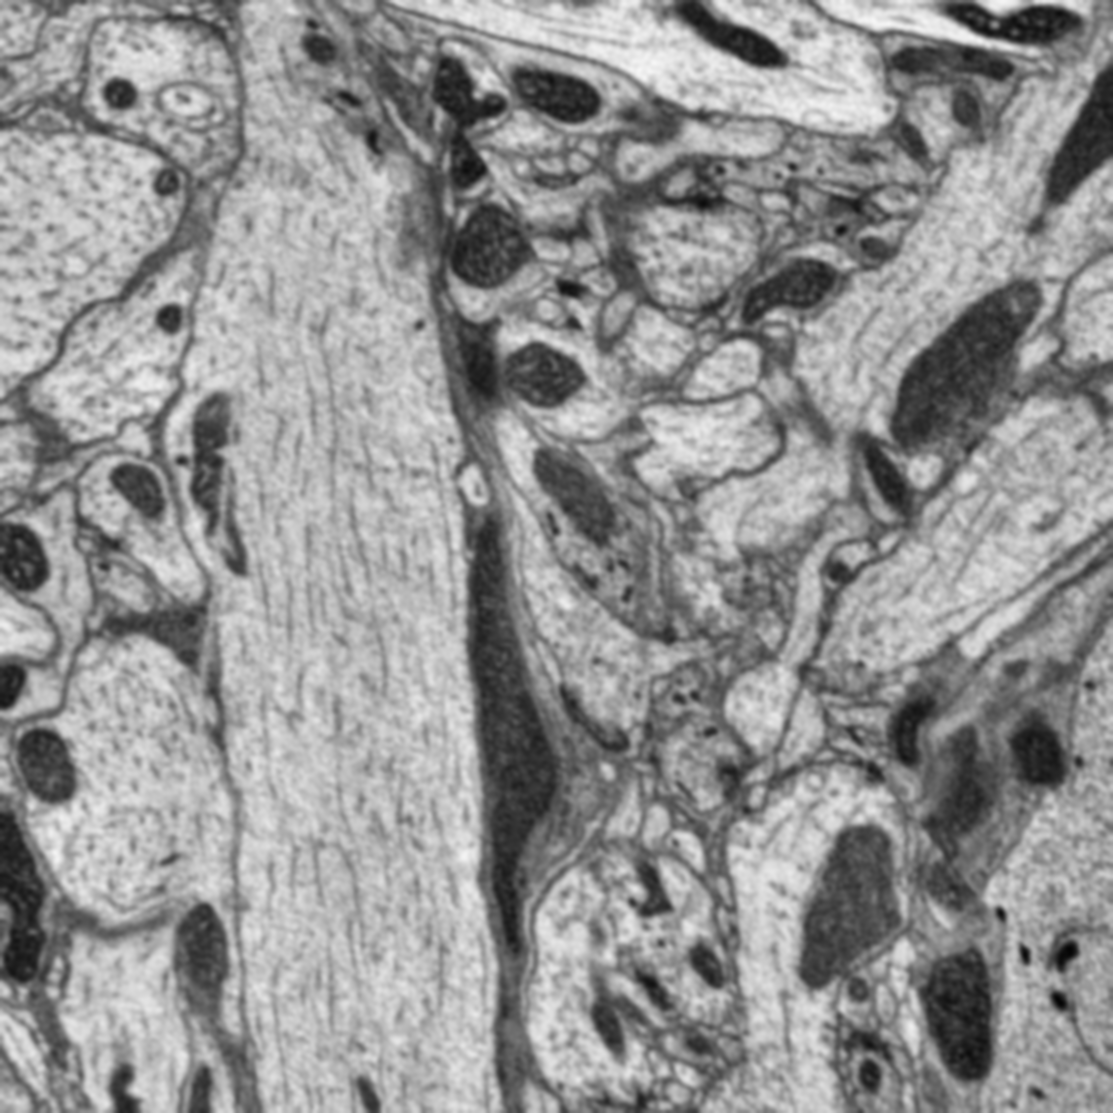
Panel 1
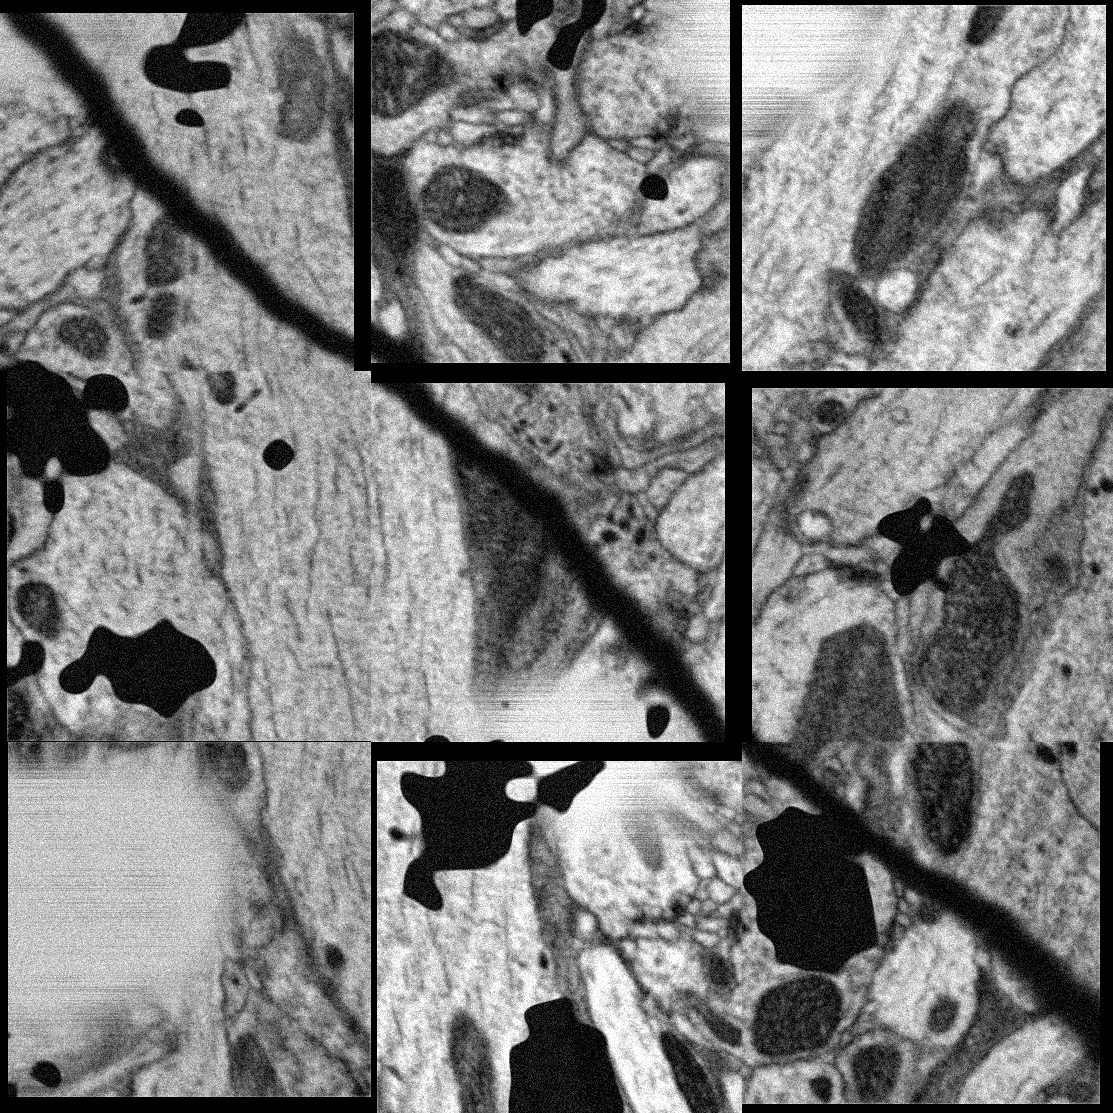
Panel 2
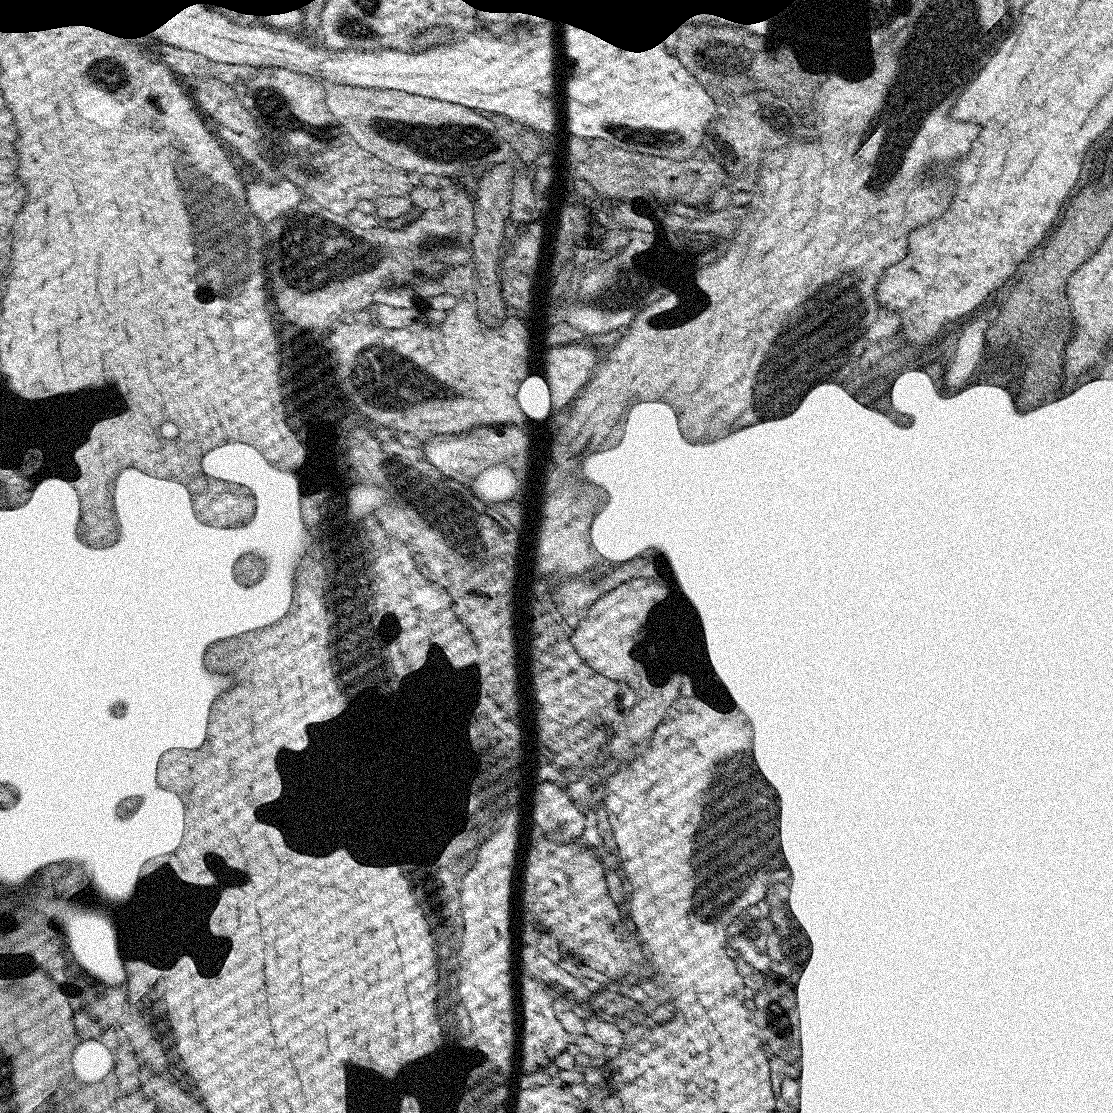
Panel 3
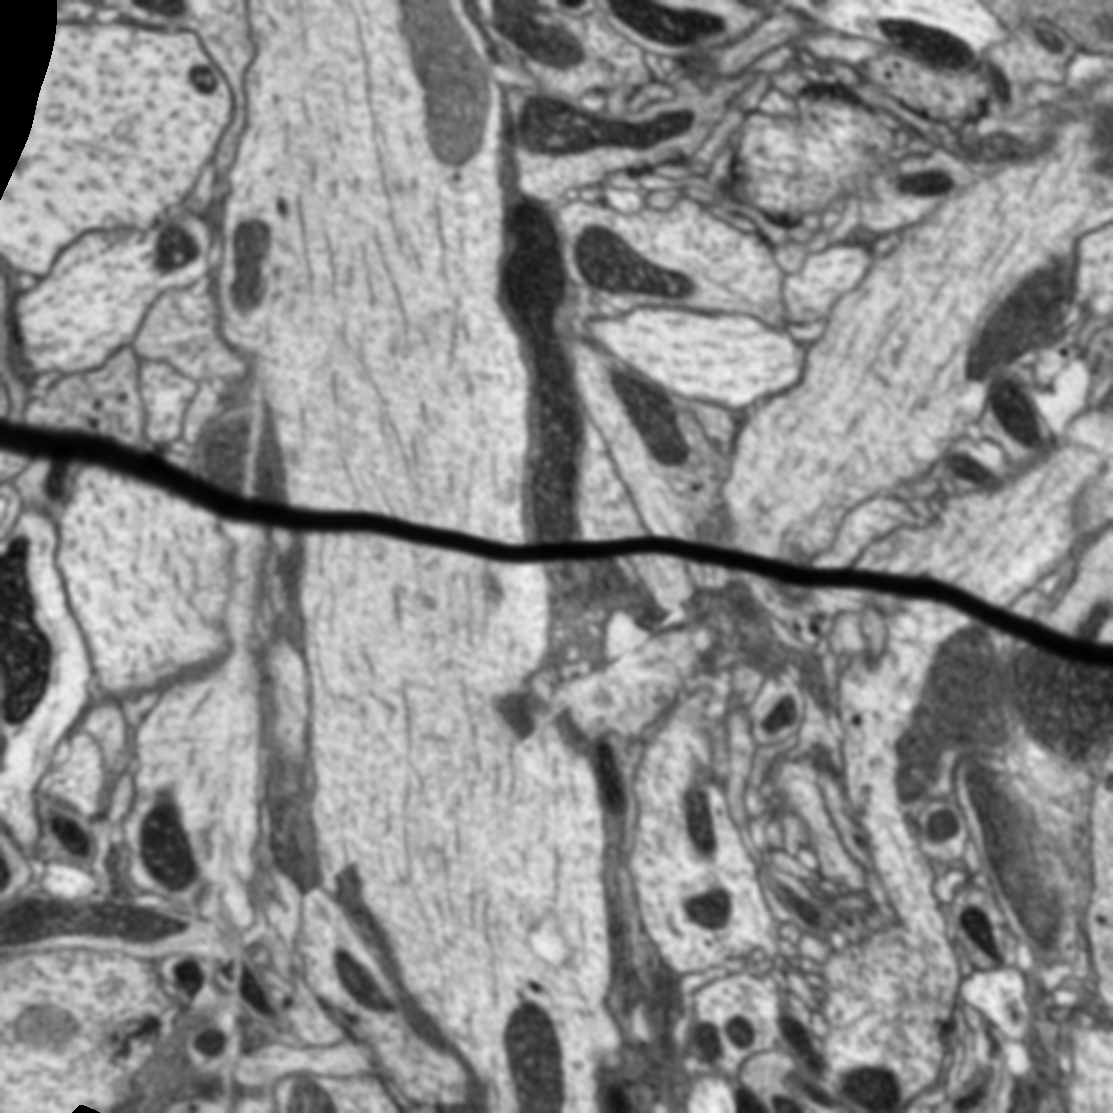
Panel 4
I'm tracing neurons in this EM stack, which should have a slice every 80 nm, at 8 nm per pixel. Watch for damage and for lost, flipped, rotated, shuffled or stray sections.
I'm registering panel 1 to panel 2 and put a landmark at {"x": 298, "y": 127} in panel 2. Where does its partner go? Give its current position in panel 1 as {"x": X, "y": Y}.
{"x": 409, "y": 266}

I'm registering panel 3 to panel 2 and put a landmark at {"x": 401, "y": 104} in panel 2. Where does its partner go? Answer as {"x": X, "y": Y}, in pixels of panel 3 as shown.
{"x": 314, "y": 282}

